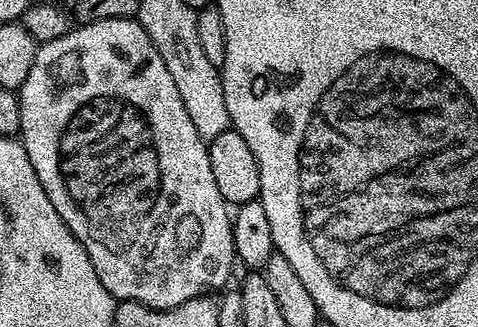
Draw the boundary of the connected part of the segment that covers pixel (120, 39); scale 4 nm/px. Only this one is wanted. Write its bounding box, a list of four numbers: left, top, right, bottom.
[18,18,237,310]

